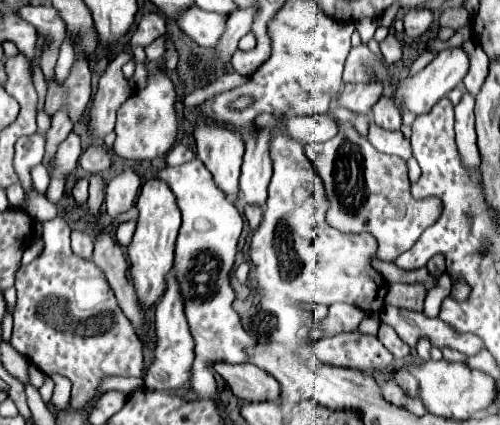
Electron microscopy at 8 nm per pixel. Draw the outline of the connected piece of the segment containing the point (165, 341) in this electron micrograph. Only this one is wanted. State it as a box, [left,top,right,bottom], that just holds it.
[145,269,195,391]

